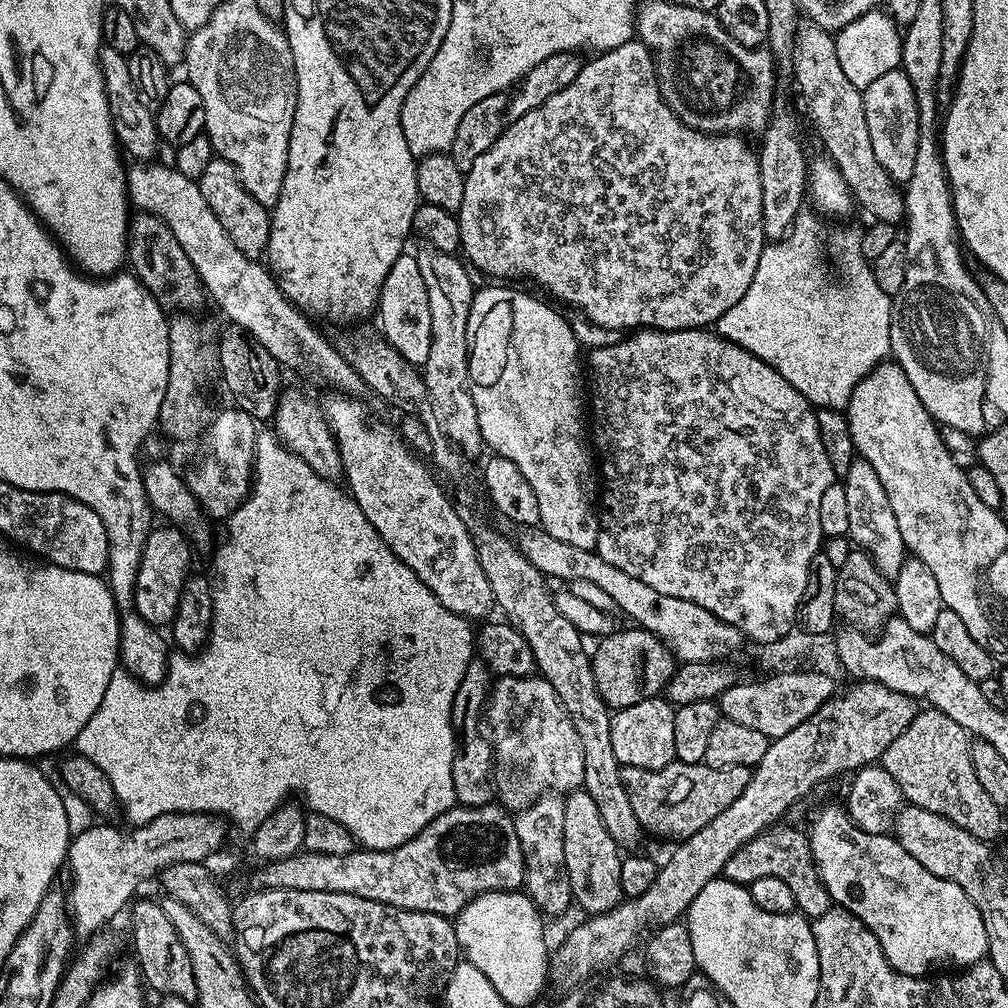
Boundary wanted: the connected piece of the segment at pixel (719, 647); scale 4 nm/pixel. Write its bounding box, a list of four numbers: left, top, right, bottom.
[514,526,746,663]

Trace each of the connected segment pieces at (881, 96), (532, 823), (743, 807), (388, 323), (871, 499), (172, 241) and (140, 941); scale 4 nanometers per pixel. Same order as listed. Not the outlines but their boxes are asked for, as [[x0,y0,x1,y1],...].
[[863,67,918,178],[513,793,573,917],[551,680,918,980],[378,255,430,366],[842,456,907,580],[126,211,206,313],[131,899,196,1001]]

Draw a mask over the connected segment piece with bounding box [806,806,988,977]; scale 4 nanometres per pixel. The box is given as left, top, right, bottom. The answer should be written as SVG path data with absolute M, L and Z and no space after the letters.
M840 806L839 808L822 809L820 816L813 818L812 829L807 829L806 835L810 842L812 861L816 864L818 874L830 894L833 905L854 914L870 929L874 938L878 938L878 942L882 946L882 954L886 954L886 962L890 962L890 966L896 972L901 972L907 976L927 977L929 974L940 974L945 970L963 970L973 964L981 963L987 957L988 935L986 934L986 926L982 922L982 914L978 910L978 906L974 906L974 902L970 902L970 898L966 898L966 890L962 890L962 886L958 886L946 878L938 878L934 874L930 874L930 870L926 870L918 862L914 862L914 858L910 854L906 854L906 850L902 850L900 843L891 835L867 833L866 830L860 829L848 816L847 811Z

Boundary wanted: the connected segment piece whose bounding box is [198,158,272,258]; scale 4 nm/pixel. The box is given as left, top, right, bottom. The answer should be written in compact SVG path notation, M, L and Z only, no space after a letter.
M214 158L206 166L206 170L201 174L198 181L202 190L202 198L206 198L206 206L214 210L214 218L222 222L222 230L242 250L242 254L253 258L260 258L267 253L268 239L272 229L272 217L269 209L258 202L258 198L251 196L247 190L241 186L240 179L236 177L236 168L230 162Z

